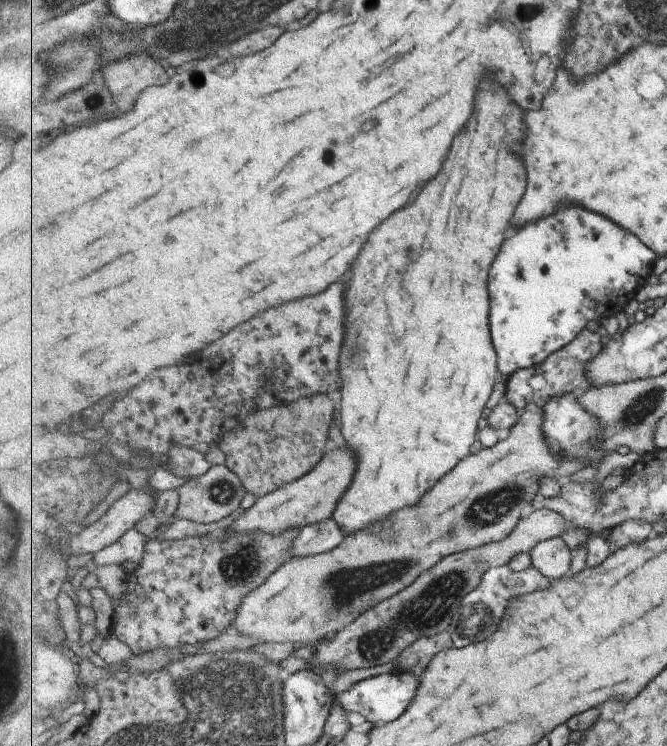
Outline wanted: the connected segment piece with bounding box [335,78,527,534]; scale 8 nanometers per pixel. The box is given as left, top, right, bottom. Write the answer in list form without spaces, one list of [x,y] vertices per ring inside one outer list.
[[[485,78],[479,86],[479,94],[475,100],[475,112],[465,130],[457,134],[453,140],[453,146],[449,150],[449,158],[445,160],[445,166],[437,178],[429,180],[425,188],[417,194],[415,200],[411,200],[401,212],[391,216],[385,224],[379,226],[379,230],[373,230],[367,244],[361,250],[361,256],[357,256],[353,276],[347,286],[347,320],[345,320],[345,350],[340,356],[340,379],[342,388],[338,396],[341,406],[340,430],[344,438],[347,438],[349,446],[353,446],[361,458],[361,474],[357,474],[357,482],[349,488],[349,494],[341,500],[335,512],[335,520],[341,528],[347,530],[347,534],[353,534],[355,530],[361,530],[369,526],[373,520],[383,520],[391,516],[393,512],[415,506],[425,492],[429,492],[445,474],[449,474],[460,462],[467,458],[471,452],[471,446],[475,442],[475,434],[479,430],[479,422],[483,418],[483,412],[487,408],[487,402],[492,397],[496,384],[501,376],[498,370],[498,354],[492,337],[492,327],[489,328],[489,268],[493,260],[499,254],[499,248],[507,236],[509,230],[513,230],[513,216],[521,202],[521,198],[527,192],[527,170],[523,156],[519,154],[523,142],[527,140],[527,124],[525,124],[525,110],[517,106],[517,102],[509,96],[505,86],[497,84],[493,78]]]

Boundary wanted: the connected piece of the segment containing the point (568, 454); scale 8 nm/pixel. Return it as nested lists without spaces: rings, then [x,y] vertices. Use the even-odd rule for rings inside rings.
[[[571,391],[558,397],[551,397],[541,407],[543,412],[543,436],[551,456],[564,457],[567,461],[581,461],[586,466],[597,467],[605,460],[606,452],[598,449],[604,444],[606,430],[599,417],[588,411],[580,401],[581,393]]]

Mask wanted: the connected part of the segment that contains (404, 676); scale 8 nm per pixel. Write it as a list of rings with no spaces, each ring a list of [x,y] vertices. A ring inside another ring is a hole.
[[[396,672],[378,675],[355,684],[350,689],[337,695],[337,699],[345,711],[358,712],[365,720],[373,722],[375,726],[385,726],[387,722],[397,720],[415,700],[419,690],[419,678],[414,672]]]

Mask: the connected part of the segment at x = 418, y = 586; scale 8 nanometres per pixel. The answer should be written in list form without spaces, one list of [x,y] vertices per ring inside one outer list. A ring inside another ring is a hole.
[[[541,509],[524,516],[505,540],[449,555],[439,565],[423,573],[411,586],[363,613],[331,640],[327,638],[320,642],[314,648],[313,657],[306,660],[312,665],[308,669],[319,669],[321,672],[333,668],[339,674],[341,670],[373,668],[377,664],[398,660],[401,653],[420,638],[432,637],[451,628],[464,598],[480,585],[489,569],[509,565],[514,556],[522,552],[531,553],[541,541],[561,537],[568,528],[562,514],[551,509]]]

